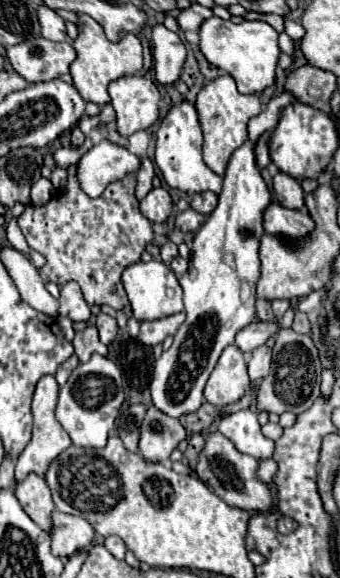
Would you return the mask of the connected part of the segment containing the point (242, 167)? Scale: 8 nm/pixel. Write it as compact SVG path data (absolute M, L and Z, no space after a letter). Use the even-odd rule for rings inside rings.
M283 91L249 121L249 141L229 159L223 175L223 191L219 193L219 205L193 237L189 271L179 277L187 319L175 333L173 345L163 351L155 363L151 381L153 405L169 417L181 417L201 407L203 387L221 351L233 345L235 335L255 319L255 285L259 275L257 249L265 233L261 211L269 205L271 195L255 165L253 145L261 133L271 131L277 125L279 111L293 101L293 95Z

